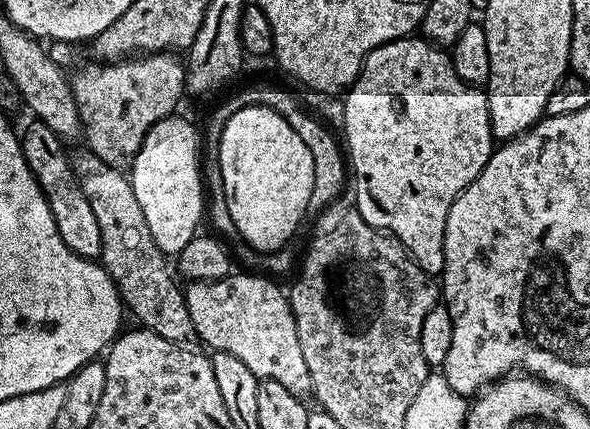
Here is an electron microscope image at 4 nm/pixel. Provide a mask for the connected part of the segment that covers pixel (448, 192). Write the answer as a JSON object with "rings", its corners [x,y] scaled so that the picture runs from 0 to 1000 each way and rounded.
{"rings":[[[693,84],[688,89],[669,89],[664,98],[647,103],[641,112],[634,112],[625,126],[617,133],[617,154],[610,161],[610,172],[605,177],[603,189],[597,193],[593,207],[581,221],[583,228],[583,322],[581,329],[590,329],[586,350],[588,366],[593,371],[593,396],[600,408],[600,424],[603,415],[603,464],[600,464],[600,478],[603,492],[614,503],[614,513],[620,513],[620,522],[627,522],[636,536],[649,536],[673,555],[680,569],[690,578],[693,592],[697,592],[700,606],[719,627],[729,643],[746,643],[753,634],[753,552],[756,550],[756,503],[763,494],[763,485],[769,476],[773,459],[802,424],[807,413],[817,401],[817,392],[827,378],[827,366],[832,364],[837,347],[837,324],[834,317],[834,282],[827,268],[827,224],[825,217],[812,200],[798,200],[795,191],[785,191],[776,177],[776,168],[769,168],[769,149],[766,147],[766,128],[758,114],[734,107],[731,98],[720,93],[712,84]]]}

